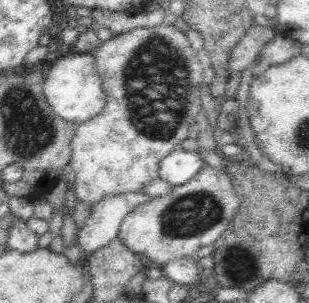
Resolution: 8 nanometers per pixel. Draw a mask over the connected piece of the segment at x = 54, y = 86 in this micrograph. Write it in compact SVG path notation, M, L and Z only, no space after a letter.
M73 53L55 60L49 73L44 77L45 97L53 111L64 120L75 122L77 125L85 123L99 115L106 104L106 95L102 88L100 73L92 53Z

